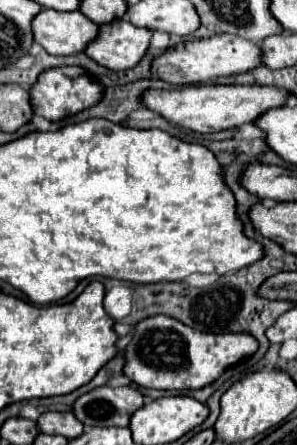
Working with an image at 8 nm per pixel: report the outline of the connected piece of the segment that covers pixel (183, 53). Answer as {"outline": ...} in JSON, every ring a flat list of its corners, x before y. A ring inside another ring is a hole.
{"outline":[[218,34,208,40,190,40,174,48,168,48,160,58,152,62,152,76,176,86,190,86,190,84,204,84,220,76,242,74,258,68,260,64,262,64,262,50,258,44,238,36]]}

